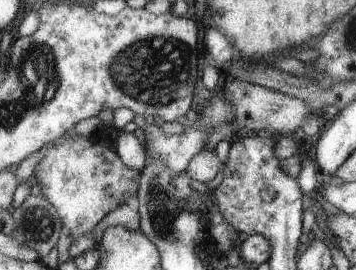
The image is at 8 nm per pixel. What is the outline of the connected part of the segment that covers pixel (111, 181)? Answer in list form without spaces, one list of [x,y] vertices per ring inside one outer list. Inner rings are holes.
[[[65,133],[59,140],[55,141],[55,146],[53,146],[52,148],[48,149],[45,156],[43,157],[43,159],[41,159],[41,161],[39,161],[39,163],[37,164],[37,166],[35,167],[35,175],[37,175],[38,180],[40,181],[40,186],[43,188],[44,194],[46,195],[46,198],[57,208],[58,211],[58,215],[59,217],[63,220],[63,229],[65,229],[65,234],[69,235],[69,237],[71,237],[72,241],[75,241],[78,237],[83,237],[83,235],[87,235],[87,233],[93,233],[93,229],[95,229],[95,227],[97,227],[97,225],[99,225],[99,223],[101,223],[101,221],[103,221],[103,219],[105,219],[105,217],[107,217],[107,215],[109,215],[109,213],[111,213],[111,211],[115,211],[115,209],[117,209],[117,207],[119,207],[120,205],[125,204],[127,201],[133,201],[135,200],[135,197],[138,195],[138,191],[140,188],[140,181],[141,181],[141,172],[137,171],[136,169],[130,168],[122,159],[121,156],[116,152],[116,148],[115,146],[109,145],[109,143],[107,143],[107,141],[105,141],[105,143],[103,143],[103,141],[101,141],[99,136],[92,136],[92,137],[88,137],[88,138],[80,138],[80,139],[64,139],[65,137],[67,137],[67,134],[71,134],[71,133]]]

